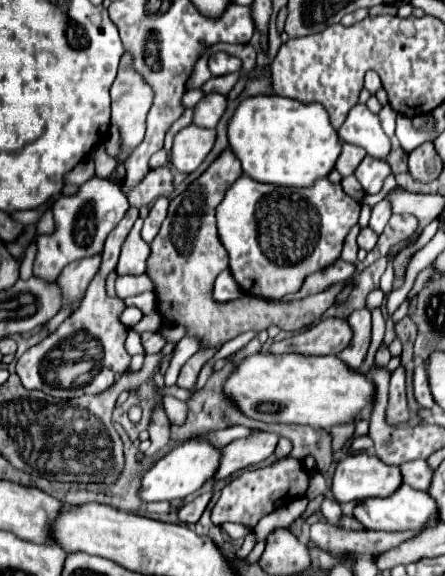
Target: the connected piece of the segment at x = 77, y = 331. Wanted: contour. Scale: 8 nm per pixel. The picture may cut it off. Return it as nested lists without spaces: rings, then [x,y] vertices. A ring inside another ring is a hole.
[[[130,207],[126,211],[124,219],[108,235],[108,239],[104,243],[104,251],[102,251],[100,273],[88,285],[80,309],[74,315],[70,315],[58,327],[56,333],[52,333],[50,337],[46,337],[38,345],[30,347],[18,359],[16,373],[18,373],[18,377],[20,377],[20,381],[26,389],[40,389],[40,383],[44,383],[44,389],[40,389],[40,391],[44,391],[46,395],[60,397],[60,399],[76,399],[76,397],[82,397],[82,395],[104,393],[106,389],[110,389],[116,375],[130,373],[130,355],[124,349],[126,327],[118,321],[118,315],[122,313],[122,309],[126,305],[124,305],[122,299],[106,295],[104,281],[106,281],[106,275],[116,269],[122,241],[126,239],[128,231],[132,229],[136,219],[138,219],[138,209]],[[70,337],[86,337],[86,361],[78,359],[76,351],[72,351],[78,341],[74,341]],[[50,357],[52,357],[52,361],[50,361]]]

